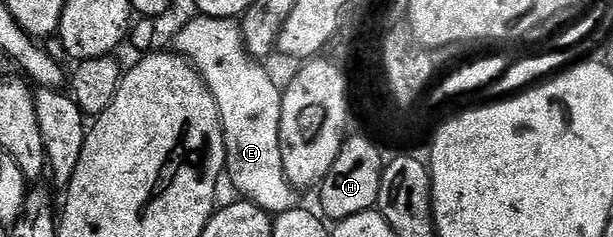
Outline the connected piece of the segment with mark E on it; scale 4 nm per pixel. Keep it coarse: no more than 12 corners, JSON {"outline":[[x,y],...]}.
{"outline":[[232,18],[172,43],[216,100],[228,182],[277,216],[299,205],[280,152],[283,87]]}

